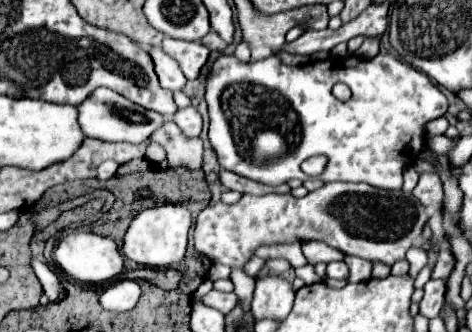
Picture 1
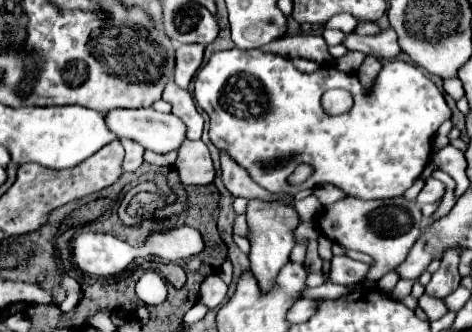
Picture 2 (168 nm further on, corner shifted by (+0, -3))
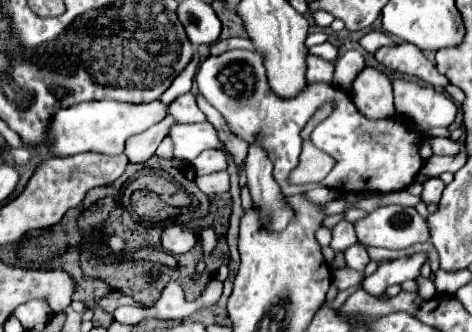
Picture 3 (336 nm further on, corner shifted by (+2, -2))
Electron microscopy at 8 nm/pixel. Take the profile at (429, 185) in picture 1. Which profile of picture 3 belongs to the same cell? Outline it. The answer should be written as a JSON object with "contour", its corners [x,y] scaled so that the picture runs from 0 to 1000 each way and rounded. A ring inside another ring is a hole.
{"contour":[[[911,536],[898,548],[898,578],[894,578],[894,602],[903,614],[915,614],[915,608],[932,608],[932,590],[941,578],[945,554],[932,542],[932,536]]]}

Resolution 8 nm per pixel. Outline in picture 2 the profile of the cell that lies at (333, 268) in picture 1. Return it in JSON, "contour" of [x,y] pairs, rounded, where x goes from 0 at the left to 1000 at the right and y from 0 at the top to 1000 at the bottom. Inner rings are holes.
{"contour":[[[733,768],[725,774],[703,774],[703,804],[699,804],[699,846],[720,852],[720,858],[771,858],[775,852],[775,822],[780,798],[750,786]]]}

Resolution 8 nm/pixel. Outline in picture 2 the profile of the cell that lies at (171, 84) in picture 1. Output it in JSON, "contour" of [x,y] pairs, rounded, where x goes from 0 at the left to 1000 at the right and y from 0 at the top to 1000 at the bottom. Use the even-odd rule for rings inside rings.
{"contour":[[[360,238],[356,256],[352,256],[352,268],[347,268],[347,280],[343,280],[343,298],[356,304],[356,310],[364,310],[364,340],[394,377],[398,419],[424,419],[428,413],[432,358],[415,334],[407,286],[398,274],[381,268],[377,256],[369,256],[369,238]]]}

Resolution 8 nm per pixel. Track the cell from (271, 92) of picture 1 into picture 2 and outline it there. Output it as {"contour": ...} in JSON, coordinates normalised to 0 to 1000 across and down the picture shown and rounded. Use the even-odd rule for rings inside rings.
{"contour":[[[483,148],[445,172],[445,184],[419,214],[411,256],[411,298],[445,352],[449,431],[483,473],[496,473],[496,485],[504,485],[504,497],[513,497],[513,509],[521,509],[547,557],[576,581],[631,581],[682,551],[703,551],[733,587],[767,599],[856,587],[911,485],[924,389],[958,352],[932,268],[881,196],[847,178],[814,184],[788,268],[775,268],[754,220],[729,220],[708,196],[682,196],[665,220],[640,220],[597,166],[559,160],[555,148]],[[703,262],[725,262],[746,280],[750,322],[737,340],[695,346],[682,328],[678,298],[686,274]],[[640,491],[661,503],[661,527],[636,557],[614,557],[610,533]]]}

